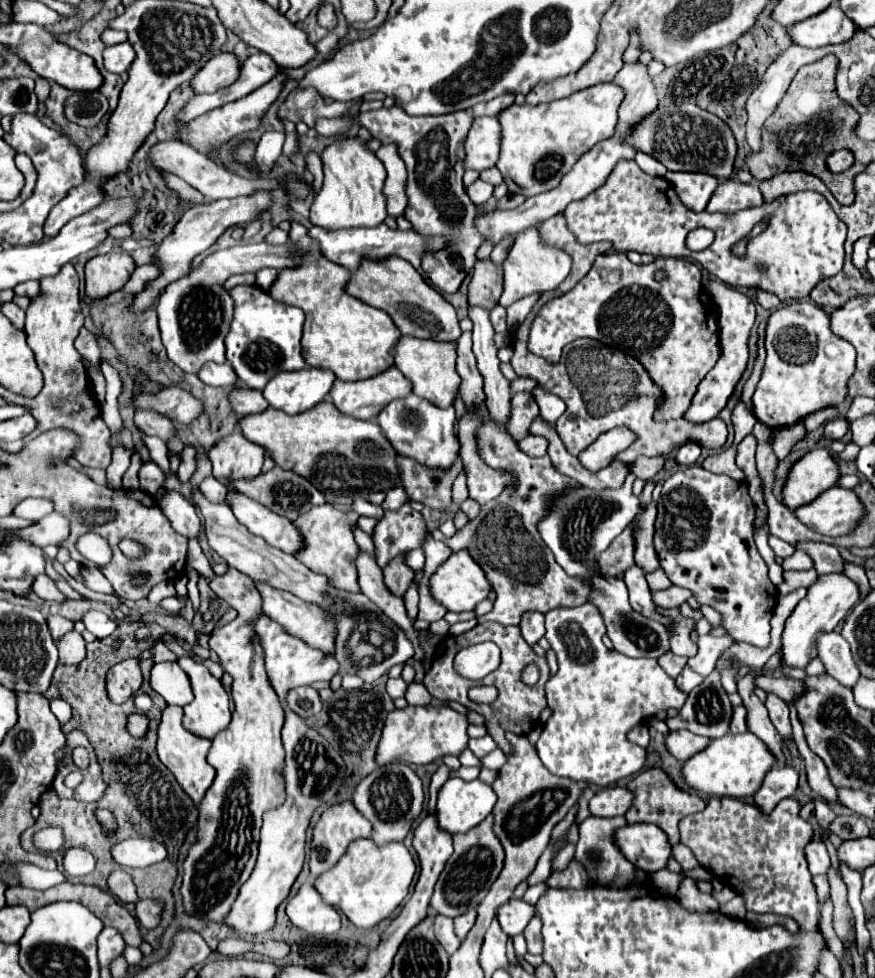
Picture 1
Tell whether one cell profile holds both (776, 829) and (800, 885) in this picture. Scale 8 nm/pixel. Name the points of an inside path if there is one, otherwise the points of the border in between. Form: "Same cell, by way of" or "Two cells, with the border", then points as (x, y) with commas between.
Same cell, by way of (796, 872), (802, 881)

